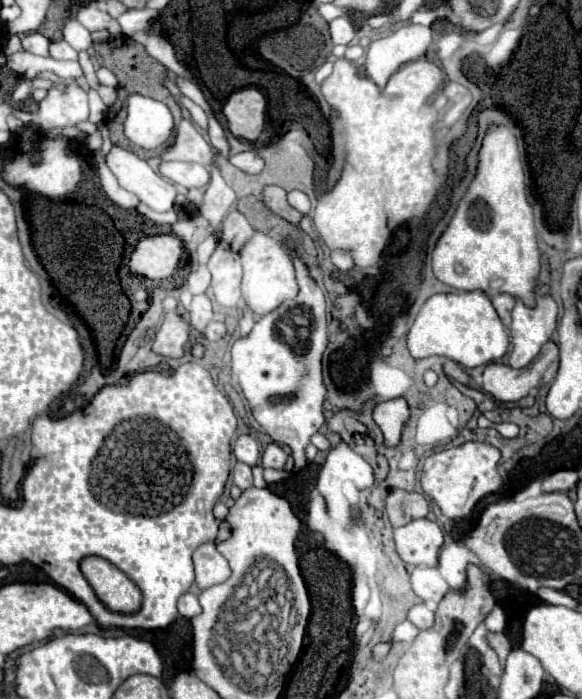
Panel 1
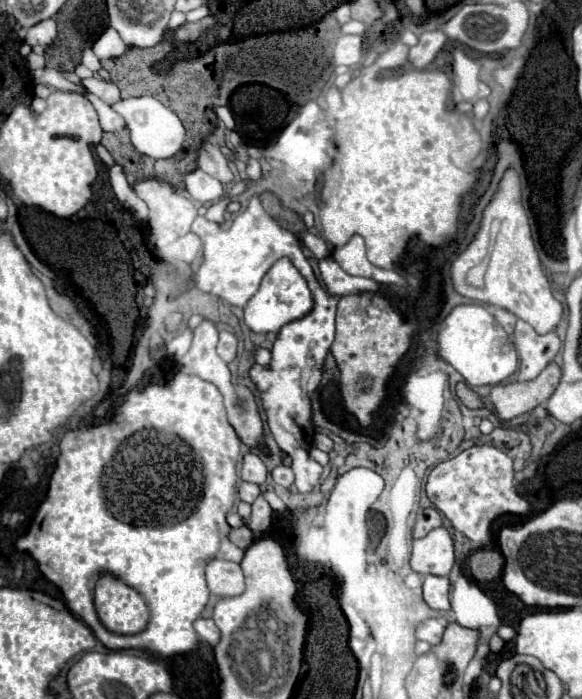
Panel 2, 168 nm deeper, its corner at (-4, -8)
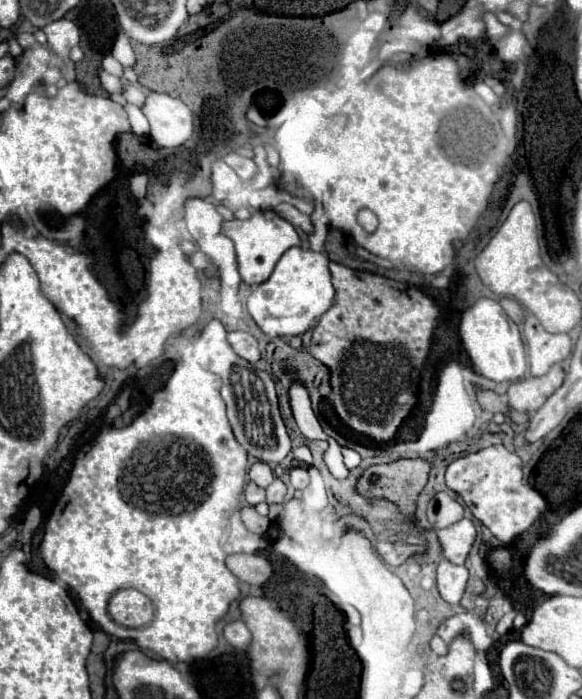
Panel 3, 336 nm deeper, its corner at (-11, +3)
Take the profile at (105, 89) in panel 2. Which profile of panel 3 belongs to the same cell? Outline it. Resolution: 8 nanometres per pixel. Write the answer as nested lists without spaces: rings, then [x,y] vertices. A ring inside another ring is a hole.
[[[123,82],[123,92],[121,92],[121,94],[125,96],[127,102],[131,102],[131,104],[135,104],[135,106],[141,106],[143,100],[145,100],[143,90],[137,88],[137,86],[133,86],[133,84],[129,84],[129,82]]]

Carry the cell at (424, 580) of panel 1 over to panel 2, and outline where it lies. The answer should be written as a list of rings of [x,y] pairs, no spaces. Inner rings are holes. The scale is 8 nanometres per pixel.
[[[426,575],[424,601],[436,611],[448,611],[450,609],[450,579],[438,577],[438,575]]]

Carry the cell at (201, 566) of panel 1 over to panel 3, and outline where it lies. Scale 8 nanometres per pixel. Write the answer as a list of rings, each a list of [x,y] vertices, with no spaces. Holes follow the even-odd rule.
[[[231,554],[225,560],[227,568],[239,578],[239,582],[261,586],[271,578],[271,564],[257,554]]]

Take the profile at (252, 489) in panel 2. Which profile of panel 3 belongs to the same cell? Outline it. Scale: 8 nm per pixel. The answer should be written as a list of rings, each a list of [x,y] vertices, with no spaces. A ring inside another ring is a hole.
[[[247,482],[247,488],[245,488],[245,498],[251,506],[259,504],[265,500],[265,490],[261,486],[257,486],[255,482]]]

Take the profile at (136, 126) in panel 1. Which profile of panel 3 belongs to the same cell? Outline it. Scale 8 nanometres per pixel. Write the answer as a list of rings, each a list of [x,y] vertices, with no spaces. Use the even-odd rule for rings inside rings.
[[[149,92],[141,110],[149,120],[151,138],[159,146],[177,148],[191,138],[193,112],[183,100],[161,92]]]

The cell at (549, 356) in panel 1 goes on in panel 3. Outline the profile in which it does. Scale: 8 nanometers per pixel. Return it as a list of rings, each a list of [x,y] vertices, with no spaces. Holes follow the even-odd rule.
[[[555,364],[545,376],[537,378],[523,378],[519,382],[513,382],[507,388],[507,402],[511,408],[525,412],[525,410],[537,410],[545,404],[547,396],[551,396],[559,384],[563,384],[565,370],[563,366]]]

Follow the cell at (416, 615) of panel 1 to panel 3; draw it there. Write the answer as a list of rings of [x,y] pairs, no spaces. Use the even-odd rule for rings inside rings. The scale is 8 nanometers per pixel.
[[[451,616],[451,618],[447,618],[445,622],[441,622],[441,626],[437,628],[437,634],[449,644],[455,636],[467,634],[467,628],[465,628],[465,624],[463,624],[457,616]]]

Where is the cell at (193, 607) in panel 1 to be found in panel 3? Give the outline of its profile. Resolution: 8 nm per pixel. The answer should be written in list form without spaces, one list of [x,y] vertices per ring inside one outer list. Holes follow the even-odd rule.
[[[235,620],[235,622],[225,624],[223,636],[225,636],[225,640],[227,640],[233,648],[237,648],[237,650],[245,650],[245,646],[247,646],[249,640],[251,640],[251,632],[247,630],[247,626],[245,626],[241,620]]]

